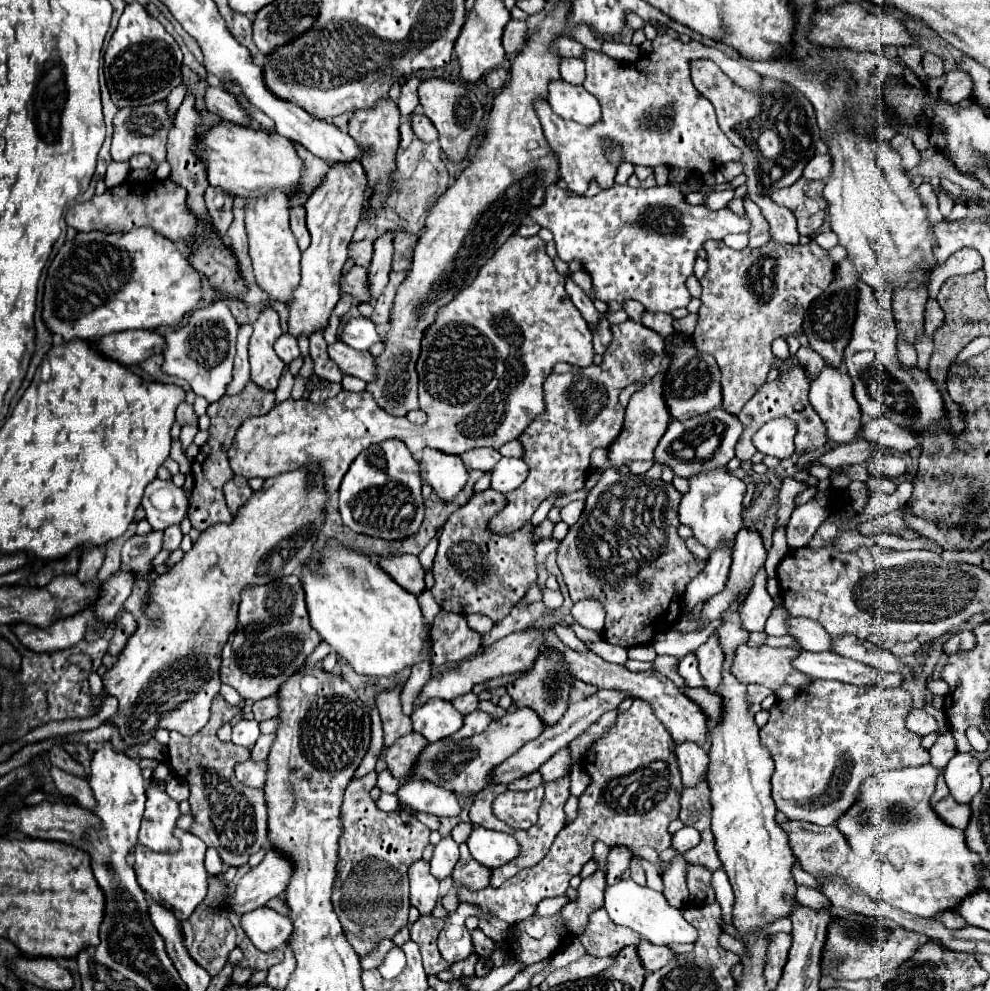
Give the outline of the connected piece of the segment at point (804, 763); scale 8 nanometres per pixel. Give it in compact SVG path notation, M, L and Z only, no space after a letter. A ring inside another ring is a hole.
M818 679L810 687L802 689L794 699L774 703L770 707L770 719L768 719L766 727L760 729L760 739L768 747L768 751L772 753L772 759L774 759L774 765L776 765L776 769L772 773L772 799L776 803L776 809L782 811L788 819L794 819L794 821L808 821L808 823L814 823L814 825L834 825L836 819L840 819L858 801L860 783L864 779L868 779L870 775L878 775L880 771L888 771L888 769L904 769L904 767L918 767L918 765L930 763L928 751L920 745L922 739L918 735L910 733L904 725L904 719L910 713L910 709L912 709L912 697L902 687L888 691L886 687L856 687L856 685L846 685L846 683L840 683L840 681L822 681L822 679Z

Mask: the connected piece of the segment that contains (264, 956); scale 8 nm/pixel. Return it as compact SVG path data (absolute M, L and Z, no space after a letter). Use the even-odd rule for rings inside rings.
M246 937L238 943L238 947L240 947L242 953L244 953L244 959L236 963L238 967L250 967L250 969L256 969L256 971L258 971L258 969L270 969L270 967L280 963L284 958L284 951L282 949L264 953L264 951L258 951L258 949L250 943L250 939L246 939Z

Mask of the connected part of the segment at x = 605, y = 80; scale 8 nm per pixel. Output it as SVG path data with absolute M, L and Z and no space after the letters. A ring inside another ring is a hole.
M658 35L652 45L652 61L648 53L626 67L608 55L586 51L584 87L602 105L602 121L594 127L580 127L574 121L558 119L548 103L536 103L544 135L560 159L562 179L574 193L584 195L592 181L596 181L600 189L610 189L614 185L616 165L606 159L606 141L622 149L622 161L626 163L684 167L692 175L704 175L722 163L740 159L740 149L734 147L718 127L712 103L692 85L690 63L694 59L718 59L718 67L728 71L728 77L746 89L758 89L760 75L746 63L734 61L720 49L706 47L700 41L682 43L670 35ZM658 61L664 63L662 71L656 69Z

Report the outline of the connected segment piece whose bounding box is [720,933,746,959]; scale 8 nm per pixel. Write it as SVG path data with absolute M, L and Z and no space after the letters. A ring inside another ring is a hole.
M722 933L722 935L720 935L720 943L722 943L722 949L736 953L736 955L738 955L738 957L740 957L741 959L746 954L745 945L742 945L742 941L740 941L738 937L734 937L734 935Z

